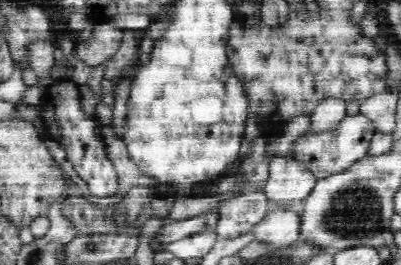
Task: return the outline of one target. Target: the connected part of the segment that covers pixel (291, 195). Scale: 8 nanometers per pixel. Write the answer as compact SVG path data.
M273 155L269 159L269 172L271 178L265 182L263 190L270 208L299 204L313 189L317 180L305 163L293 160L287 155Z

